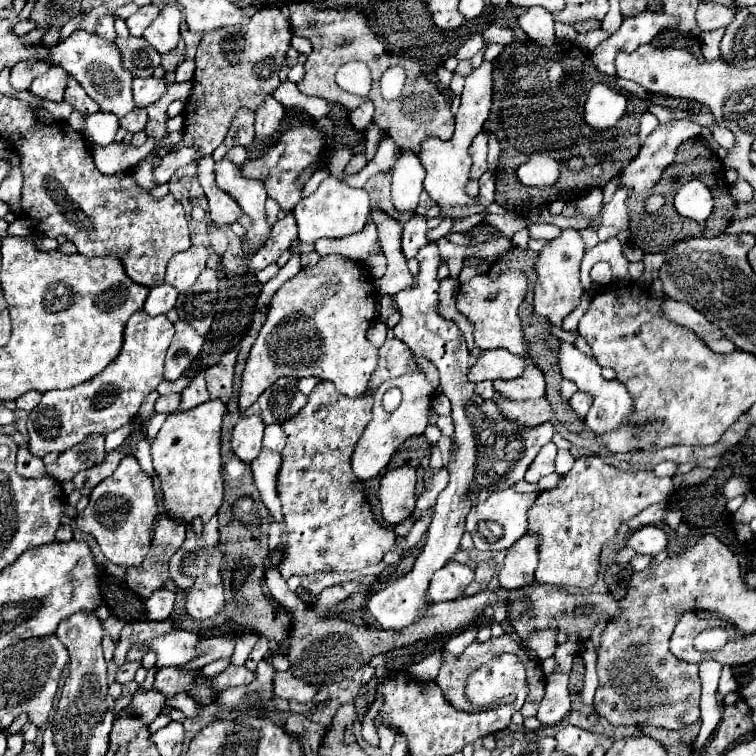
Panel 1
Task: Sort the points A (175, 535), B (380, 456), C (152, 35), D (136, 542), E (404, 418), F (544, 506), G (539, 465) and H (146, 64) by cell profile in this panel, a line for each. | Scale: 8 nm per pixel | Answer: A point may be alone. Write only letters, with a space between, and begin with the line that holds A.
A
B E
C
D
F
G
H

